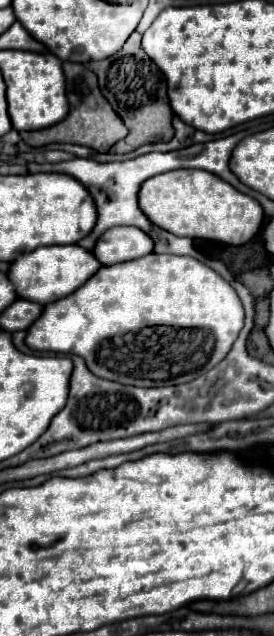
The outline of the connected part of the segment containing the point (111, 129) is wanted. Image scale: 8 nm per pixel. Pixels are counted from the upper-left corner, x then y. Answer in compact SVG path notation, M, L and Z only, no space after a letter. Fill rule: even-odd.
M63 63L63 71L67 77L67 99L69 99L69 115L47 129L41 131L23 131L21 137L27 145L31 147L45 147L49 143L77 143L77 145L87 145L99 153L107 153L111 145L115 145L119 139L127 137L127 127L123 125L121 117L111 109L107 99L103 97L97 77L91 69L87 69L81 63Z

